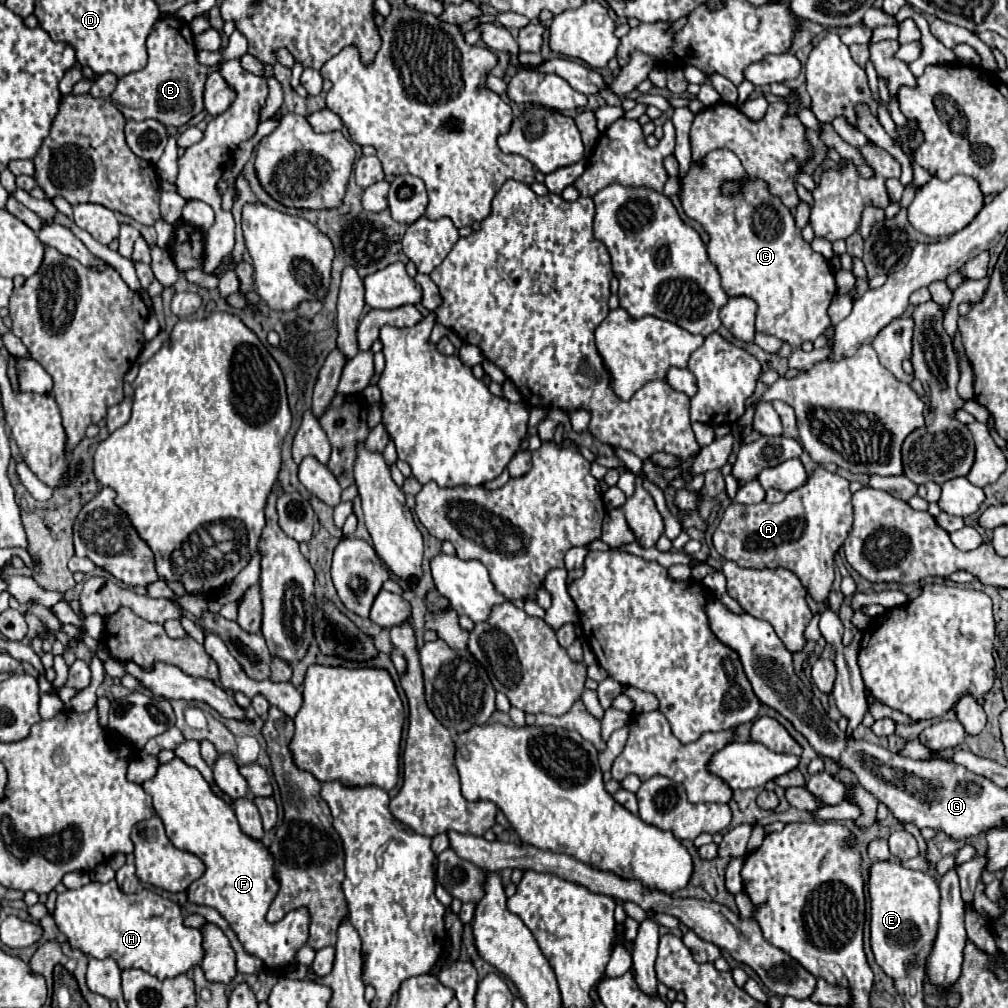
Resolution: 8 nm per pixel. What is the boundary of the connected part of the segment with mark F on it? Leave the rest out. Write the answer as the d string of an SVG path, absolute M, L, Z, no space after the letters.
M173 758L171 762L159 764L157 774L141 784L145 788L145 792L149 792L153 796L153 808L157 812L157 816L163 820L165 830L169 840L179 848L179 850L187 850L195 856L199 856L205 864L205 874L195 880L189 890L189 902L191 904L203 904L203 906L211 906L215 908L233 928L233 932L237 934L239 942L243 944L247 954L257 956L259 960L265 962L265 968L281 974L289 964L293 964L295 952L305 946L307 936L309 936L309 912L305 908L289 912L283 920L279 920L277 924L267 924L265 914L269 910L269 904L277 892L277 882L273 878L273 860L269 856L269 852L265 850L265 846L249 836L245 836L239 828L235 810L231 806L227 806L221 798L217 798L209 784L205 782L205 778L201 776L201 772L193 766L187 766L181 758Z

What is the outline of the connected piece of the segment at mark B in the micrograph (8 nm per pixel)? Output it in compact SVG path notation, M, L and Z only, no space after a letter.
M175 16L159 18L153 24L151 34L147 36L147 54L149 60L143 70L119 78L119 84L111 94L111 102L129 120L155 118L165 126L179 128L203 110L203 84L207 74L219 66L209 68L197 62L191 28L187 22L181 22Z

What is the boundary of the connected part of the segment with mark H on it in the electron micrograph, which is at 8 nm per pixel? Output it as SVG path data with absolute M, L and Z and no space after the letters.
M115 880L107 884L89 882L83 888L57 896L53 920L71 948L81 948L83 954L99 960L113 958L121 970L139 968L159 980L185 974L189 968L201 964L203 958L201 932L183 924L175 902L161 898L149 888L125 894L117 888Z

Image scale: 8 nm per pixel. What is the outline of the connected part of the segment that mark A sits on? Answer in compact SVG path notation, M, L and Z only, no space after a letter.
M817 466L807 482L789 492L779 504L729 504L713 532L713 546L725 560L733 560L743 568L791 570L805 584L807 594L827 606L835 554L849 536L849 528L853 528L851 496L847 478Z

